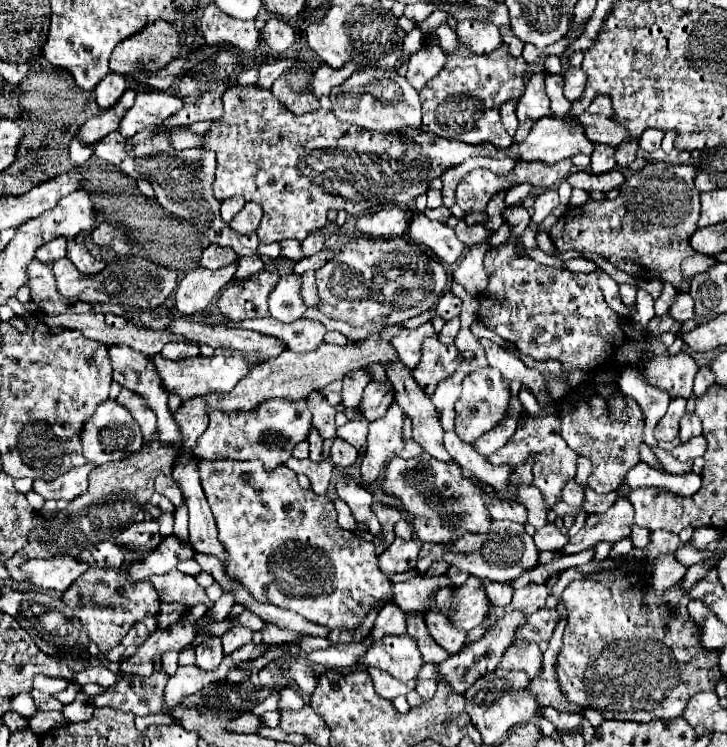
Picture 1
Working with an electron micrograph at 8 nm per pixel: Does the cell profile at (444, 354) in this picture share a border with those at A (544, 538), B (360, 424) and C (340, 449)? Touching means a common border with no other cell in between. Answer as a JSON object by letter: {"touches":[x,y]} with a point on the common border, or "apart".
{"A":"apart","B":"apart","C":"apart"}

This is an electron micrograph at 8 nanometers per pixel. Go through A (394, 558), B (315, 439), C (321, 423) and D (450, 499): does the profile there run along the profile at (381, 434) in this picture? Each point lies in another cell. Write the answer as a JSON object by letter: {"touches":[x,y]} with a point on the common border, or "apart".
{"A":"apart","B":"apart","C":"apart","D":{"touches":[386,467]}}

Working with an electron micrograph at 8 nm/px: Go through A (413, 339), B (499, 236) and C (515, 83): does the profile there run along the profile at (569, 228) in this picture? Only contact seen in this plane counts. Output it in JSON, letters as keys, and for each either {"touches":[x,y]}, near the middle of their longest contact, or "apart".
{"A":"apart","B":"apart","C":"apart"}

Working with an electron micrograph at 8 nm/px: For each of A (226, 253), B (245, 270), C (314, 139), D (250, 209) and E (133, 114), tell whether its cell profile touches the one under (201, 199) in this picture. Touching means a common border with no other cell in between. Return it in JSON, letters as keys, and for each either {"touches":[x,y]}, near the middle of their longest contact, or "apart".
{"A":{"touches":[228,246]},"B":{"touches":[248,256]},"C":{"touches":[214,173]},"D":{"touches":[238,231]},"E":{"touches":[122,135]}}

